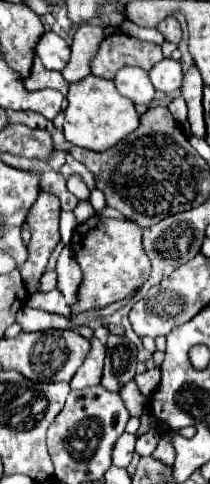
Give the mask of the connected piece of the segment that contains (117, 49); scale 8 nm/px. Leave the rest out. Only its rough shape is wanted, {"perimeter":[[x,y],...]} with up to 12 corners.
{"perimeter":[[125,33],[103,39],[91,73],[113,79],[125,65],[149,71],[161,47]]}

